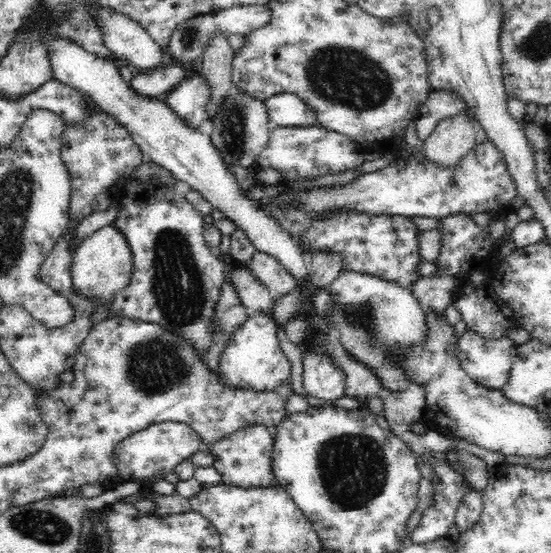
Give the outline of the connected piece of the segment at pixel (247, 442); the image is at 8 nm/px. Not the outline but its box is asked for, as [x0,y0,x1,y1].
[207,424,278,488]

